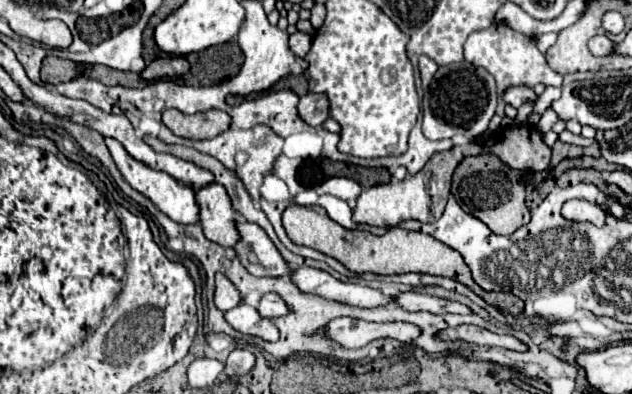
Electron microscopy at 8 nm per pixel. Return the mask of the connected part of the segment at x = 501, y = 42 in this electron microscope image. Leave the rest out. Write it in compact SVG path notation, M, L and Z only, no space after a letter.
M493 22L491 26L471 32L471 36L465 42L465 60L477 66L487 68L497 82L499 94L509 88L509 84L525 84L525 86L535 86L539 82L543 82L545 86L561 86L563 76L555 70L549 68L545 54L539 52L539 48L535 46L535 40L505 26L505 24L497 24Z

